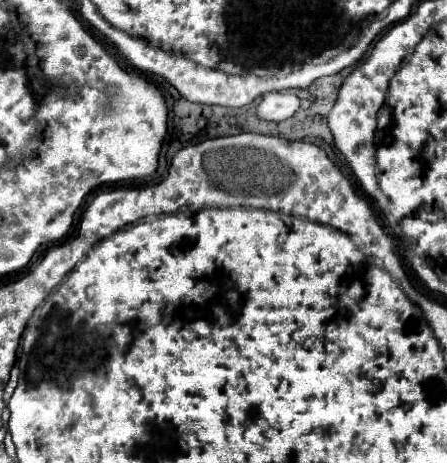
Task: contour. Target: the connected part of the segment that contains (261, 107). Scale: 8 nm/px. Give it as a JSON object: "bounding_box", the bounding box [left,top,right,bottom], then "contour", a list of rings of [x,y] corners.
{"bounding_box":[257,93,299,121],"contour":[[[267,93],[257,105],[257,117],[263,121],[285,121],[299,107],[299,97],[293,93]]]}

